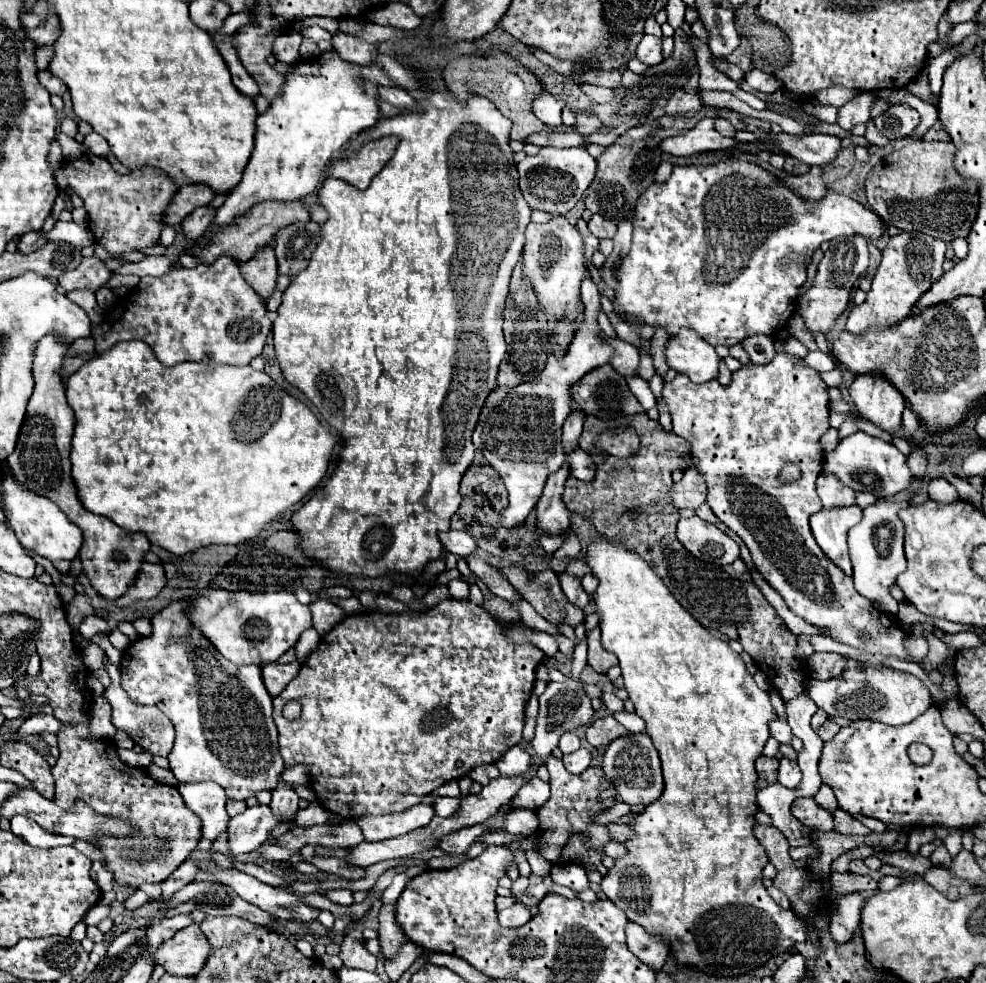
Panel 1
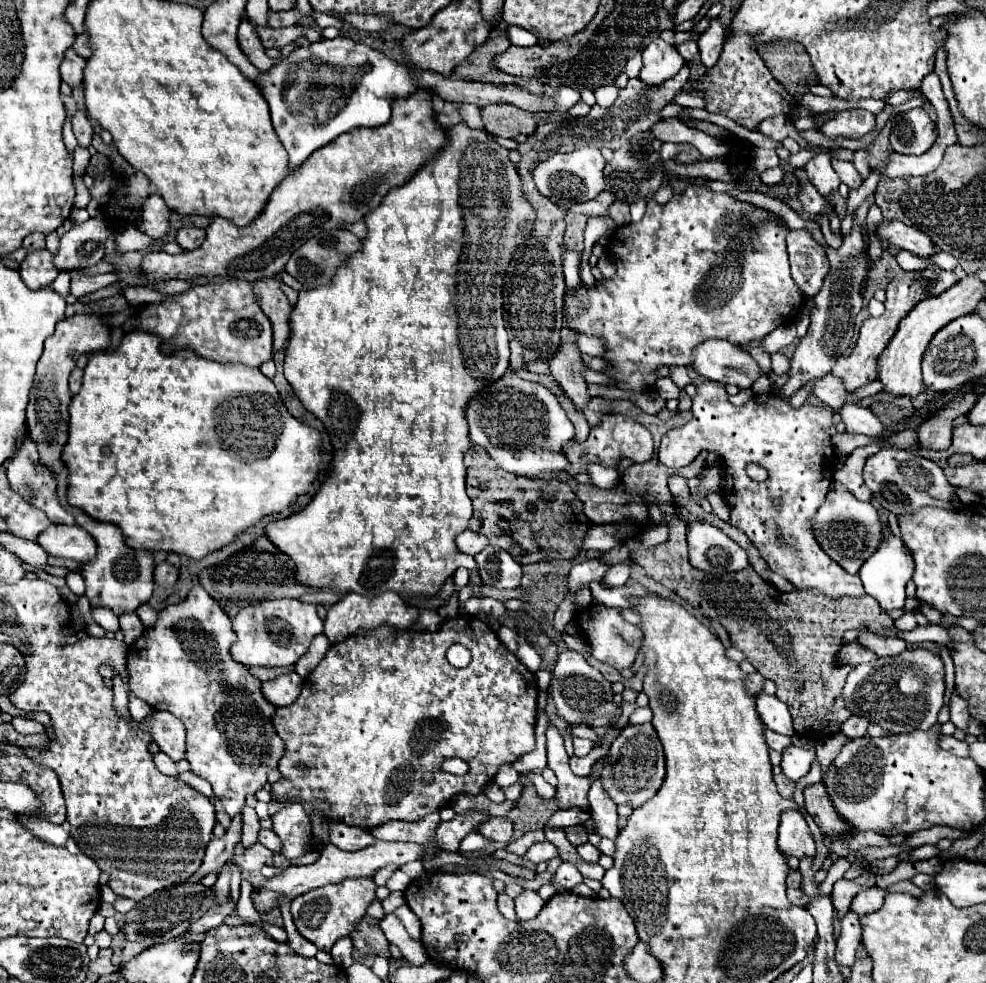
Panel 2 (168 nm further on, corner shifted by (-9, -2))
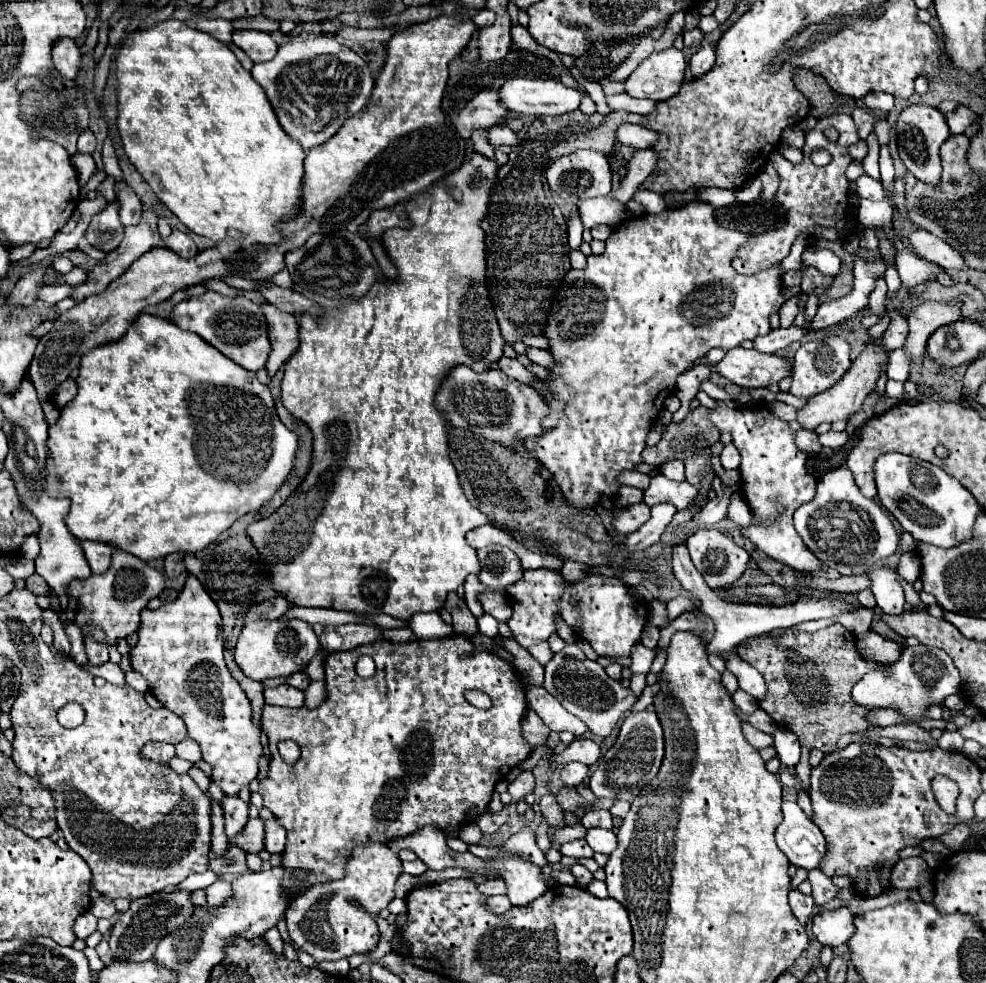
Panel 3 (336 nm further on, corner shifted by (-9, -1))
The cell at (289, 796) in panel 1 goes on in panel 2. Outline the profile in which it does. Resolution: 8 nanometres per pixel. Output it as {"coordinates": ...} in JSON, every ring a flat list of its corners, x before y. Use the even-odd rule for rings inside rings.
{"coordinates":[[287,804,273,820,273,832,281,840,281,854,285,858,299,858,307,854,305,842,311,840,311,824,301,804]]}

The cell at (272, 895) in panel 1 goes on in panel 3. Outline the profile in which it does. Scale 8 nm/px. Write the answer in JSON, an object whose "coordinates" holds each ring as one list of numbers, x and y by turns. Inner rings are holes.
{"coordinates":[[359,843,347,859,343,879,313,885,291,901,285,919,293,943,327,961,373,951,379,941,375,917,395,897,393,889,401,873,399,857,385,843]]}

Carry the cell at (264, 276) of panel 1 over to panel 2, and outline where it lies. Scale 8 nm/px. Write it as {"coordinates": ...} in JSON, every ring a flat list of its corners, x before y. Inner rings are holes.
{"coordinates":[[265,278,261,282,253,282,257,304,273,324,275,352,281,350,283,344,289,340,289,314,291,314,291,304,279,286,281,286,279,278]]}

